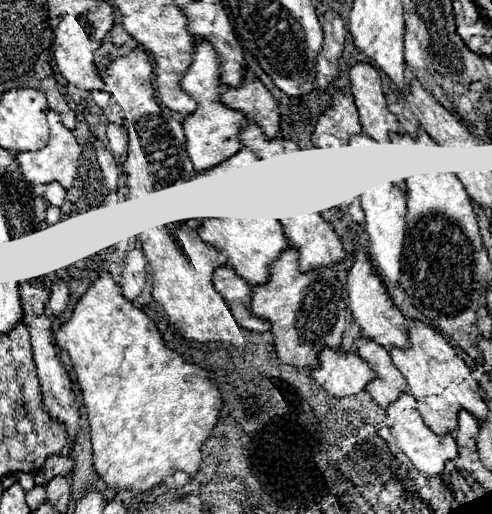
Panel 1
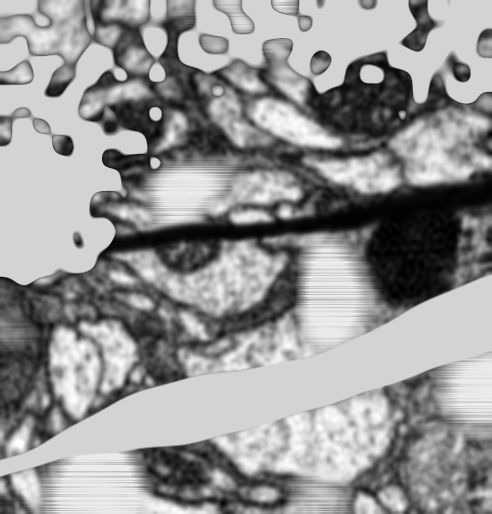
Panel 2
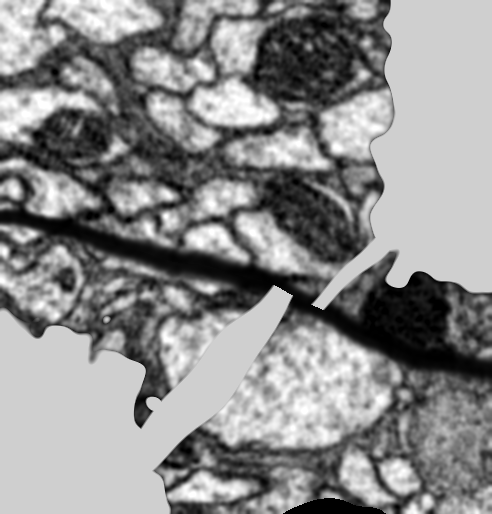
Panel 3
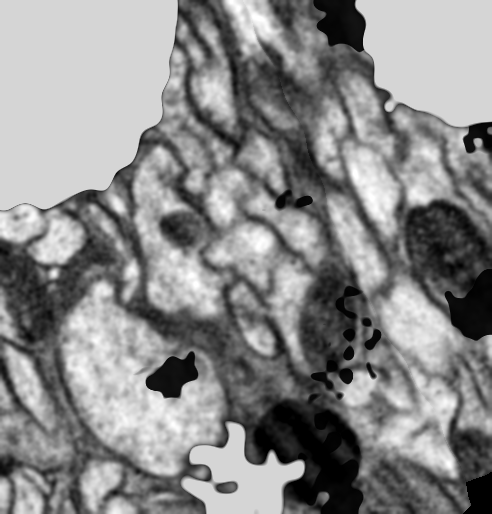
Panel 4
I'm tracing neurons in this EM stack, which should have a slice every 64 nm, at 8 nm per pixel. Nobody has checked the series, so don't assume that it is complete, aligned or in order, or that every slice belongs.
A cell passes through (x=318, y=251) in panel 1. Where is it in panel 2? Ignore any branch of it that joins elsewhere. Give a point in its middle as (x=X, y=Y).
(x=266, y=189)

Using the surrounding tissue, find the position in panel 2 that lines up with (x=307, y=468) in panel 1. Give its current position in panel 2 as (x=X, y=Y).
(x=423, y=244)

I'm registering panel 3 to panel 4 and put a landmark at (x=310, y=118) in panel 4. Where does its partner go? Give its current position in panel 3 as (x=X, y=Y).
(x=144, y=126)

